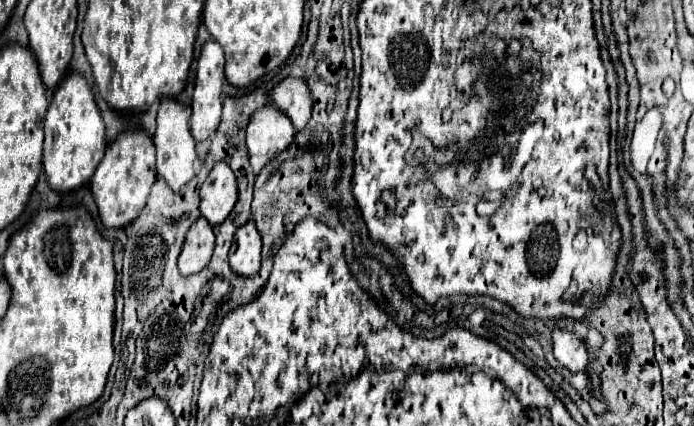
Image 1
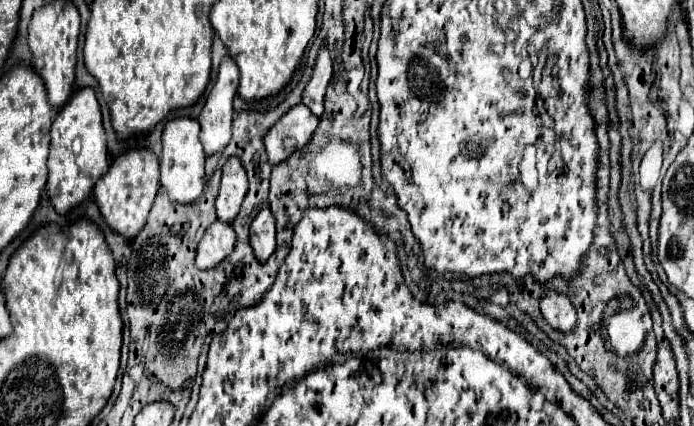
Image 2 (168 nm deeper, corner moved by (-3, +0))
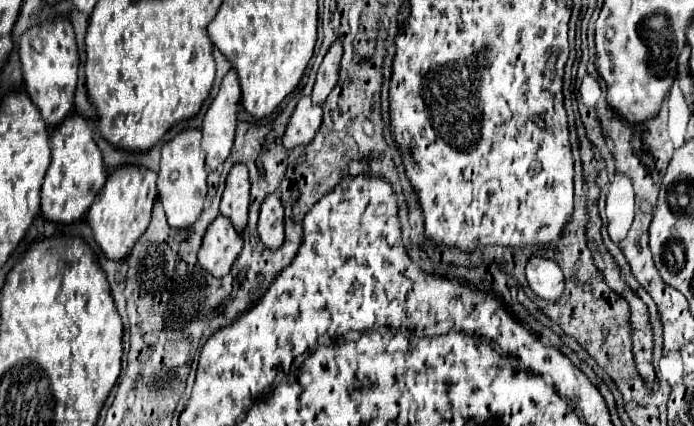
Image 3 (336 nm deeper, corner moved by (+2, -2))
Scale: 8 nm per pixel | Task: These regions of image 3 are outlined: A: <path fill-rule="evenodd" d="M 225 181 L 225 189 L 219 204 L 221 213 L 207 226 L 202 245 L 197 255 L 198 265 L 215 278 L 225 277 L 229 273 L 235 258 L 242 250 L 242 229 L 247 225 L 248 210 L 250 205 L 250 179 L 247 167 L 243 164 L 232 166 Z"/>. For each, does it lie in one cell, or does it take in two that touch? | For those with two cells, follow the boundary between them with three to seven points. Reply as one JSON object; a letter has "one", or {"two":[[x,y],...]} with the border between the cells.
{"A":{"two":[[220,214],[230,223],[241,234]]}}

